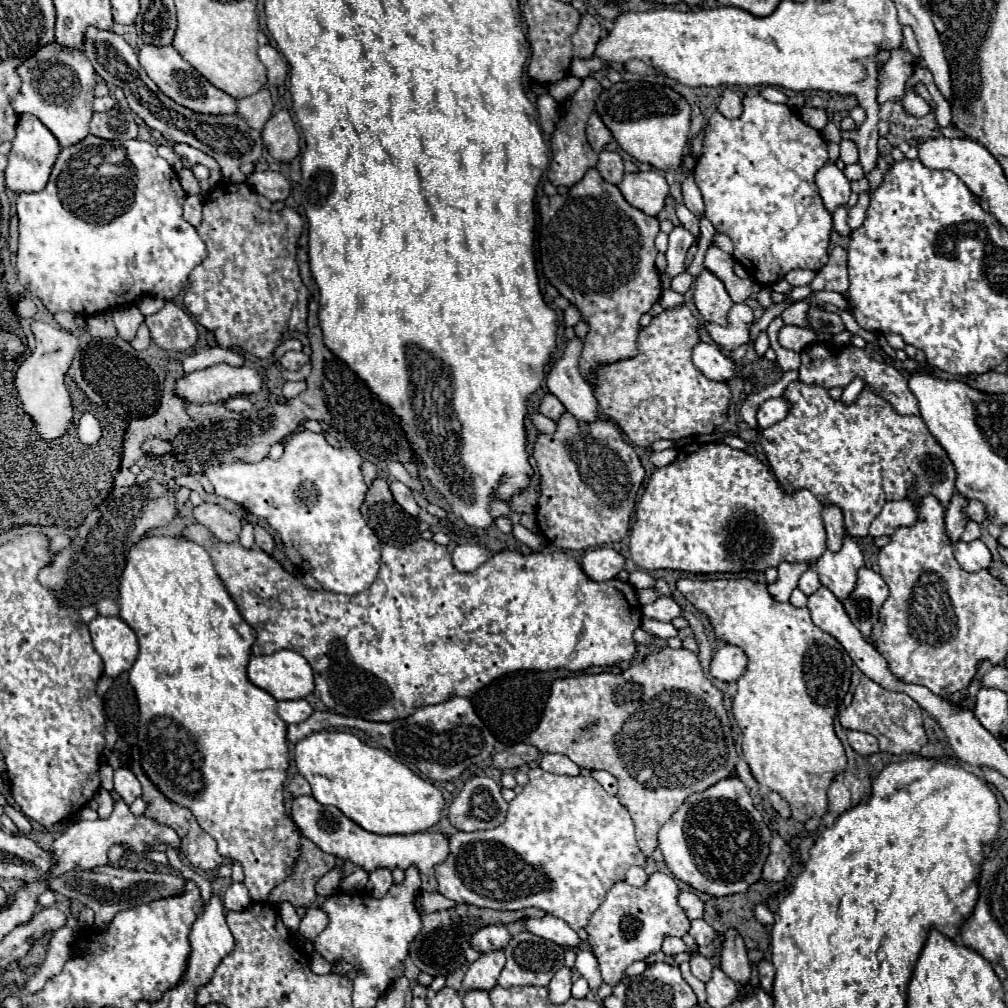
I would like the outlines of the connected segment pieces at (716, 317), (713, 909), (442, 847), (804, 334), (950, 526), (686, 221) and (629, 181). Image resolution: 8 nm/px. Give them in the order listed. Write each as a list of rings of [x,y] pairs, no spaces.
[[[704,270],[694,282],[694,302],[700,316],[708,322],[728,326],[728,310],[732,308],[732,298],[728,296],[724,284],[708,270]]]
[[[758,882],[752,888],[748,888],[746,894],[710,898],[704,908],[704,920],[720,936],[728,928],[736,928],[744,936],[748,950],[760,948],[764,952],[770,944],[770,934],[768,934],[768,928],[762,926],[752,912],[752,908],[764,900],[766,900],[766,884]]]
[[[298,796],[292,800],[292,820],[306,836],[312,840],[320,850],[334,854],[342,860],[350,860],[356,866],[364,870],[374,870],[378,866],[384,868],[408,868],[410,864],[420,868],[422,876],[422,888],[428,892],[436,892],[434,882],[434,866],[444,862],[448,856],[448,838],[442,832],[420,832],[420,834],[406,834],[406,836],[378,836],[372,832],[366,832],[358,824],[354,824],[350,818],[346,818],[336,806],[322,806],[312,796]]]
[[[784,326],[780,330],[780,344],[788,350],[802,352],[808,344],[816,342],[816,334],[810,328],[798,328],[798,326]]]
[[[954,494],[950,506],[946,508],[946,518],[944,518],[944,522],[946,522],[946,534],[948,534],[950,542],[954,542],[954,544],[960,540],[960,536],[964,532],[964,526],[968,522],[966,516],[962,514],[962,506],[964,504],[966,504],[966,498],[960,496],[960,494]]]
[[[682,202],[676,204],[676,216],[678,216],[678,220],[682,222],[684,228],[688,228],[694,236],[698,236],[698,232],[700,232],[700,230],[698,230],[698,222],[700,222],[700,220],[698,220]]]
[[[634,172],[626,174],[618,184],[618,190],[628,204],[642,210],[648,216],[656,216],[664,208],[668,196],[668,184],[658,172]]]

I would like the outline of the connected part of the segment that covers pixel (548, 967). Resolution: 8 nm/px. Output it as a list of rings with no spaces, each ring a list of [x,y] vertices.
[[[520,932],[516,936],[512,936],[512,940],[506,946],[506,966],[500,972],[498,984],[502,988],[512,988],[512,986],[546,986],[552,976],[564,966],[564,948],[544,940],[540,936],[534,936],[530,932]]]

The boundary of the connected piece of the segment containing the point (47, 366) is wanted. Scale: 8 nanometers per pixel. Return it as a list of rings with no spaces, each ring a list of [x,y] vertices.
[[[32,322],[32,332],[36,336],[36,348],[20,364],[14,384],[20,396],[20,402],[24,406],[24,412],[34,422],[38,438],[44,442],[54,442],[56,438],[62,438],[72,428],[72,422],[74,422],[72,398],[64,386],[64,376],[78,348],[78,338],[72,332],[54,328],[46,322]]]

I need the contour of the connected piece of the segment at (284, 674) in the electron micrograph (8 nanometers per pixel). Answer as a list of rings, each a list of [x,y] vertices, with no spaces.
[[[278,650],[270,656],[252,656],[248,678],[276,700],[300,700],[314,692],[314,672],[308,660],[294,650]]]

